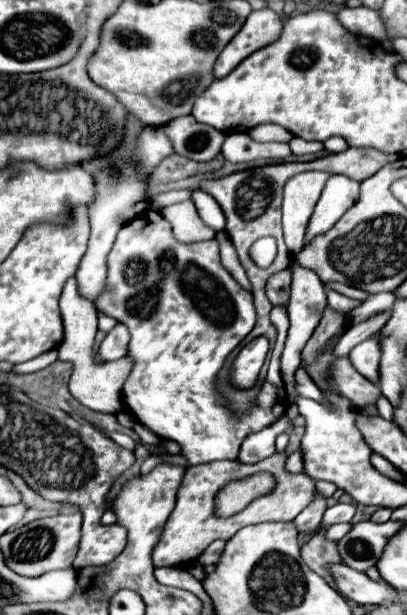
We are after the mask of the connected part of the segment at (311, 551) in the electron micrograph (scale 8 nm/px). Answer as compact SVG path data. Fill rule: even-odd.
M323 530L319 534L315 534L303 548L301 548L301 556L307 562L307 566L311 566L311 570L315 570L315 574L323 576L331 586L333 586L333 578L329 576L329 572L325 570L325 564L329 562L341 562L335 542L325 540Z

